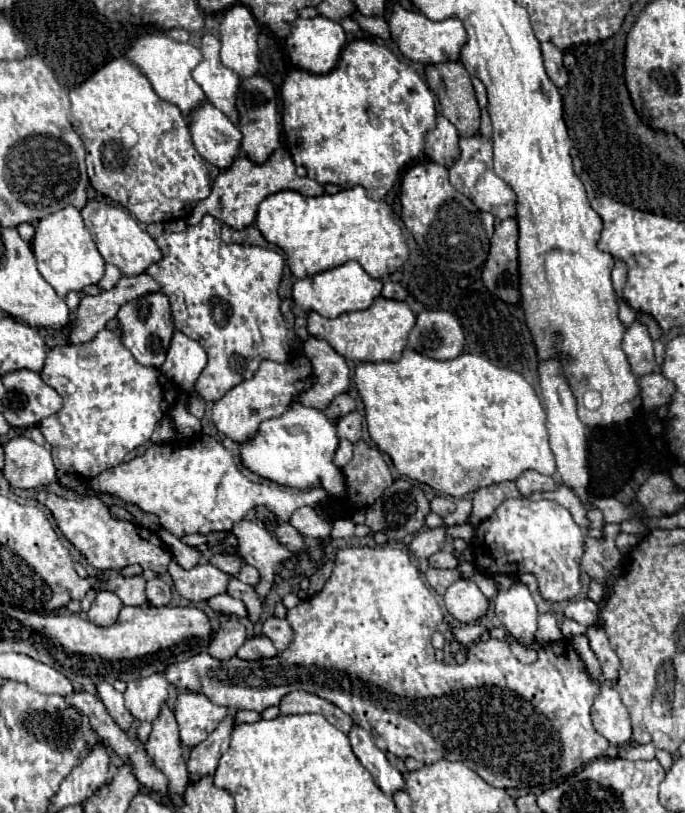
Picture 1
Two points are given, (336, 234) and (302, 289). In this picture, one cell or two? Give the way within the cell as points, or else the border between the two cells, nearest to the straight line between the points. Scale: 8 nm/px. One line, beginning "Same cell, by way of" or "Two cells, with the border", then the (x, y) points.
Two cells, with the border (295, 280), (314, 276), (319, 272), (325, 272), (325, 270), (336, 268), (350, 261), (361, 264), (363, 270), (371, 278), (383, 280)

